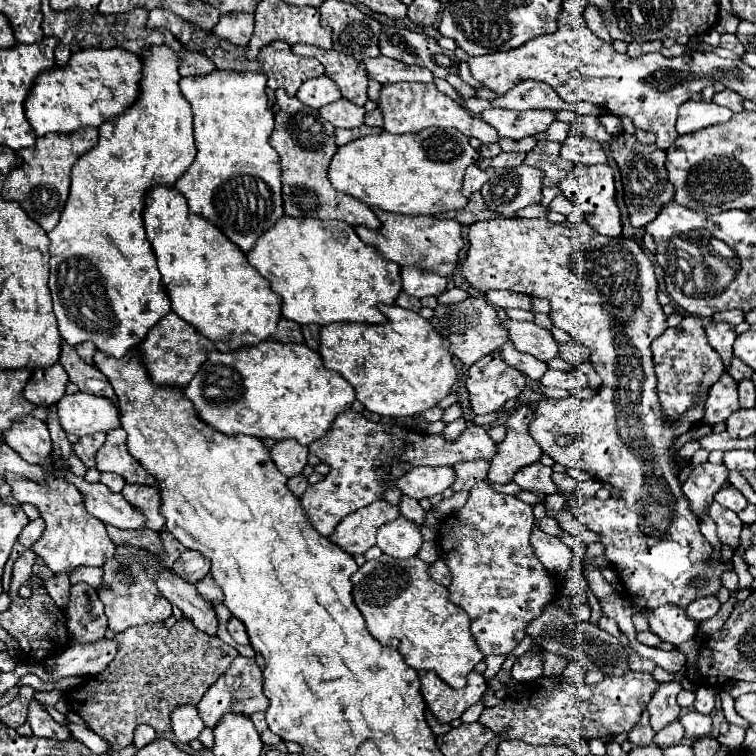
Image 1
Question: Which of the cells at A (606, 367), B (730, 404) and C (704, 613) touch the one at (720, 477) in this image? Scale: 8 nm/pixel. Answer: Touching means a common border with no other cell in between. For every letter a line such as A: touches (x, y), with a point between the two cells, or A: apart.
A: touches (689, 502)
B: apart
C: apart

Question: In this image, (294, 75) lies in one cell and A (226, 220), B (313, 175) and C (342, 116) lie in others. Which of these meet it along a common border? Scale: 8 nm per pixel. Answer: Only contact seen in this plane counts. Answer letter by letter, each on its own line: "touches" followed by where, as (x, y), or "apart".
A: touches (260, 71)
B: touches (286, 91)
C: apart

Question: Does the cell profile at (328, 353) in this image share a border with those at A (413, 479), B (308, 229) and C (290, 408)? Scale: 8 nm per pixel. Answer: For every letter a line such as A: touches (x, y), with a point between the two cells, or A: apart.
A: apart
B: touches (363, 322)
C: touches (337, 373)

